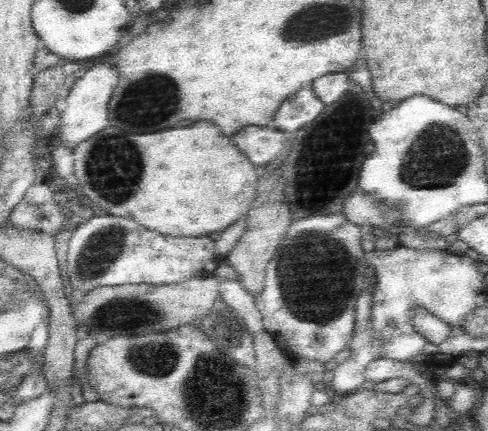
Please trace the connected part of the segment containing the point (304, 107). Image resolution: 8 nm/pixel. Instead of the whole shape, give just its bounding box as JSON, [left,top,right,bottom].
[270,84,325,133]

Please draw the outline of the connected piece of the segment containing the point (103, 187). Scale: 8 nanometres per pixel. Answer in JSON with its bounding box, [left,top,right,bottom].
[73,122,258,236]

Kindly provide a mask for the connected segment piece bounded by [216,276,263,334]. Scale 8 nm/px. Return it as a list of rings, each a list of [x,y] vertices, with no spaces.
[[[216,276],[219,297],[244,321],[246,328],[252,334],[263,330],[263,320],[260,311],[256,308],[256,297],[243,287],[240,279],[222,280]]]

